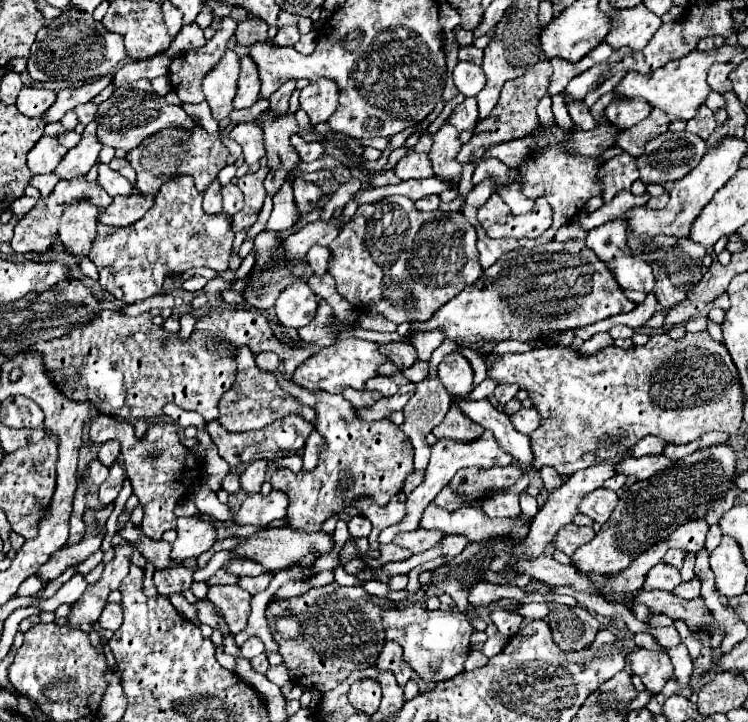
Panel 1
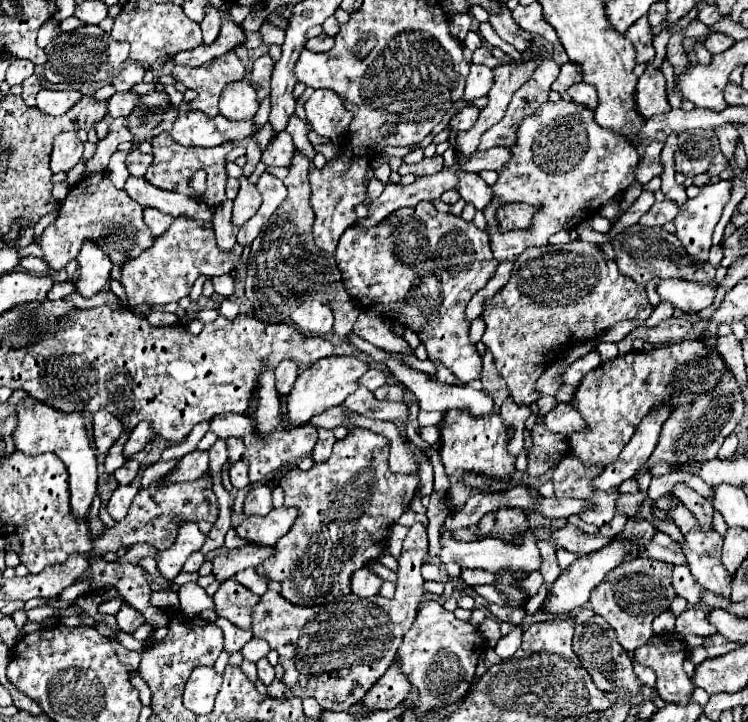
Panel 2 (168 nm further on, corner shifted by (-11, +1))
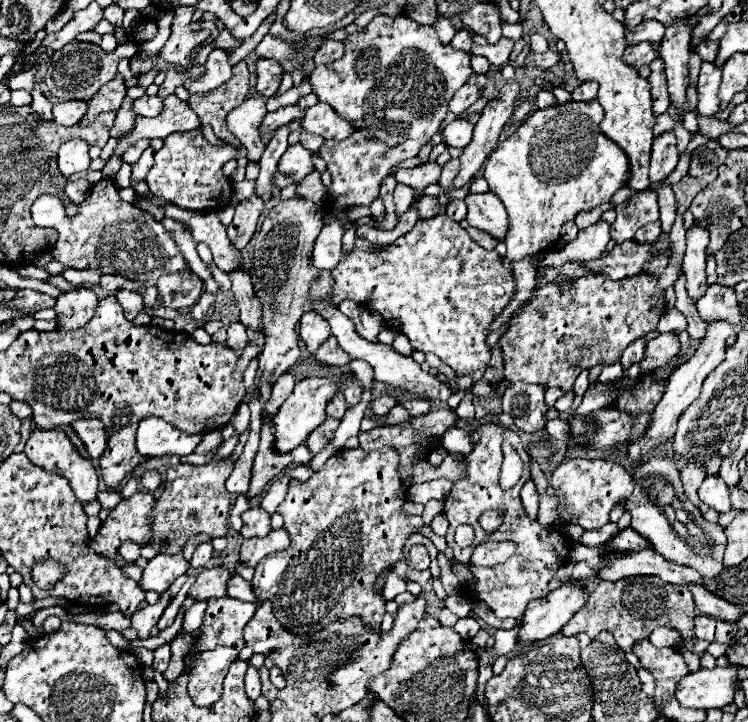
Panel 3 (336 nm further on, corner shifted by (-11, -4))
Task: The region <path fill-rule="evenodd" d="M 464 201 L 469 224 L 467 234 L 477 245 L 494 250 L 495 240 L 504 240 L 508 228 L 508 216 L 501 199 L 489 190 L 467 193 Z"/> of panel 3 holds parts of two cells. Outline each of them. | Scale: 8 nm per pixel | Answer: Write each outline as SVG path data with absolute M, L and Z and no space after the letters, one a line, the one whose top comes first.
M491 190L483 193L470 192L464 198L467 206L467 222L480 232L504 240L508 228L506 209L498 195Z
M469 226L466 229L469 237L477 243L477 245L484 247L485 249L491 251L495 249L496 238L492 237L489 233L480 232L476 227Z

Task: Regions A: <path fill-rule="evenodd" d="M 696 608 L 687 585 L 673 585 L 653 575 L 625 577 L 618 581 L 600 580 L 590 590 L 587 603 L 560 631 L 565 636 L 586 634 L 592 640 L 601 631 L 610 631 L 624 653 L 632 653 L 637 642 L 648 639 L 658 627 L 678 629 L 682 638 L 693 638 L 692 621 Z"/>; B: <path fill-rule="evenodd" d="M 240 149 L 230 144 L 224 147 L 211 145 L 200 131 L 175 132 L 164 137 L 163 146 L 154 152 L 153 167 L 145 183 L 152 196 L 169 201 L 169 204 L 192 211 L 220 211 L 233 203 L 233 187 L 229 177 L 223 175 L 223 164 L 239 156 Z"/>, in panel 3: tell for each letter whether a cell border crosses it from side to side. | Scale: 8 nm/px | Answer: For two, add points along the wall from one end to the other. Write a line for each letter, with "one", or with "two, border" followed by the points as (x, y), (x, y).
A: one
B: one

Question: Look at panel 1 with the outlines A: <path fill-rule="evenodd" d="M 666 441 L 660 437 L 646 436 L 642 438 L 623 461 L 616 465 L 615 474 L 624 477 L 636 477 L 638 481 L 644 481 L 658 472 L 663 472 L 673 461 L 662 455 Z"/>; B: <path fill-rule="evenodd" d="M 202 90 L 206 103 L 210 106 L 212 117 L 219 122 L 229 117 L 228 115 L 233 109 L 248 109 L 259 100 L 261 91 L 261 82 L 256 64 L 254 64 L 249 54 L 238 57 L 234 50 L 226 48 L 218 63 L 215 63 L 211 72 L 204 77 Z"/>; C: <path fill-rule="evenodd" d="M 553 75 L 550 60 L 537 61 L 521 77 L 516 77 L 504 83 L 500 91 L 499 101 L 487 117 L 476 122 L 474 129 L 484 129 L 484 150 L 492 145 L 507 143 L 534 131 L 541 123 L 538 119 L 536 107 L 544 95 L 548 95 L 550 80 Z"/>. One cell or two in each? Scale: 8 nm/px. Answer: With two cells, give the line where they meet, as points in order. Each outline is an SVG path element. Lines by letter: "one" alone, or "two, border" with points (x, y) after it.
A: two, border (661, 454), (647, 454), (638, 457), (629, 455)
B: two, border (239, 57), (236, 90), (232, 100), (233, 108)
C: one

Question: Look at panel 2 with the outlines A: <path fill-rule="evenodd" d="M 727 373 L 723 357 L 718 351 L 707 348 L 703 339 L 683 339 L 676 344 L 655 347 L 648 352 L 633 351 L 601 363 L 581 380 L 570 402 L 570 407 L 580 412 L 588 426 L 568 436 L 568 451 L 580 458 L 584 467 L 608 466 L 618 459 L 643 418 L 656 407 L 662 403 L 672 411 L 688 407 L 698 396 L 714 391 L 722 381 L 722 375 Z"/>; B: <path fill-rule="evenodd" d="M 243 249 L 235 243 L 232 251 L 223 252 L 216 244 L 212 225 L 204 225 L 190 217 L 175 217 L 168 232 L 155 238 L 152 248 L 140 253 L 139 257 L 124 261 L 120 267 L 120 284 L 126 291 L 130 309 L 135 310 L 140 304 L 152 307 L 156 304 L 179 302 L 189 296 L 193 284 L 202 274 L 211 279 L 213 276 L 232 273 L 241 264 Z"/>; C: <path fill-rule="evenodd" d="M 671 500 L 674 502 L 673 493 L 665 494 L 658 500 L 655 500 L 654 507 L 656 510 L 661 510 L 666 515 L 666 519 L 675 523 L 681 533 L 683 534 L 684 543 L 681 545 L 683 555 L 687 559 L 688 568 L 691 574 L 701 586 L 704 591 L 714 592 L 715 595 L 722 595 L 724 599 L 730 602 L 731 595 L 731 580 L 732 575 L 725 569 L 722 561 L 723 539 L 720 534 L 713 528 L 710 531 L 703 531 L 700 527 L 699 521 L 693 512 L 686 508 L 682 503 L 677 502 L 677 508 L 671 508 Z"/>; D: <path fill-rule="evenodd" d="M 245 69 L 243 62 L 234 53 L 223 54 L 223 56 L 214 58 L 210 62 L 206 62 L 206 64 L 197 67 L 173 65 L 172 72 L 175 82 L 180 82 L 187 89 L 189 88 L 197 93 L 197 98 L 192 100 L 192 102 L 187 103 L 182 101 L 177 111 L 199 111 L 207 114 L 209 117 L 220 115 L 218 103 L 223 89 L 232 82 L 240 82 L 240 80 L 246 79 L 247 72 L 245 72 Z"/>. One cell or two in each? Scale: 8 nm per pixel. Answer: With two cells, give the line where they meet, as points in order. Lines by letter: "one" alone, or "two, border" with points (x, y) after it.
A: one
B: one
C: one
D: one

